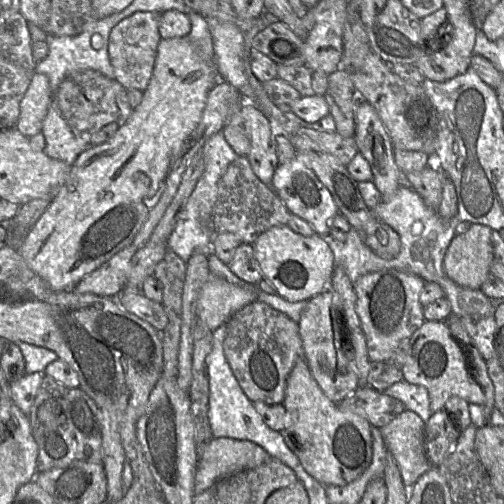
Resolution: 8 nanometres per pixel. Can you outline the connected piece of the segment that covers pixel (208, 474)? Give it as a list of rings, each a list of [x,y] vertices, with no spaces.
[[[213,438],[199,451],[195,473],[195,496],[217,481],[246,469],[256,468],[270,458],[257,444],[248,440]]]

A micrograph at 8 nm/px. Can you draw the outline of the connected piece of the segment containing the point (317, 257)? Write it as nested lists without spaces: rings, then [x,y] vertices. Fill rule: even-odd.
[[[288,225],[274,226],[262,233],[252,245],[263,281],[268,283],[274,289],[276,295],[281,298],[289,302],[309,301],[328,289],[335,268],[335,261],[329,244],[320,235],[314,234],[305,237],[295,233]]]

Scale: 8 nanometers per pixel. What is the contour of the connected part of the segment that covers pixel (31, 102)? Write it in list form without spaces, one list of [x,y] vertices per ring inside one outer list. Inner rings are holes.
[[[35,72],[20,103],[20,113],[15,128],[28,138],[40,133],[51,99],[48,77]]]

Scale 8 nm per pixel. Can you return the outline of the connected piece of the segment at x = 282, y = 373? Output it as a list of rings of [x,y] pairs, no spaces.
[[[255,301],[235,313],[226,326],[224,353],[245,395],[253,403],[282,404],[287,378],[296,361],[303,358],[298,323],[270,305]]]

